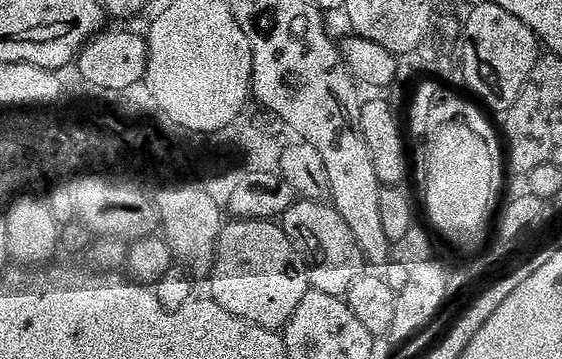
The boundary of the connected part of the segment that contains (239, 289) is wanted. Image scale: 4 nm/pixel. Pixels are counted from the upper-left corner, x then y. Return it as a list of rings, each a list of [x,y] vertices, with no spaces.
[[[234,219],[233,224],[226,223],[221,230],[221,237],[217,243],[217,256],[213,260],[213,270],[208,277],[207,283],[211,291],[211,299],[219,306],[223,306],[223,310],[227,310],[227,314],[235,314],[239,318],[243,318],[252,324],[258,324],[260,328],[271,328],[274,330],[284,329],[285,325],[289,323],[291,314],[295,314],[295,310],[299,310],[299,302],[303,302],[303,294],[311,291],[309,287],[309,271],[305,268],[305,264],[301,260],[296,250],[291,246],[291,242],[286,238],[285,231],[276,223],[268,220],[239,220]]]

